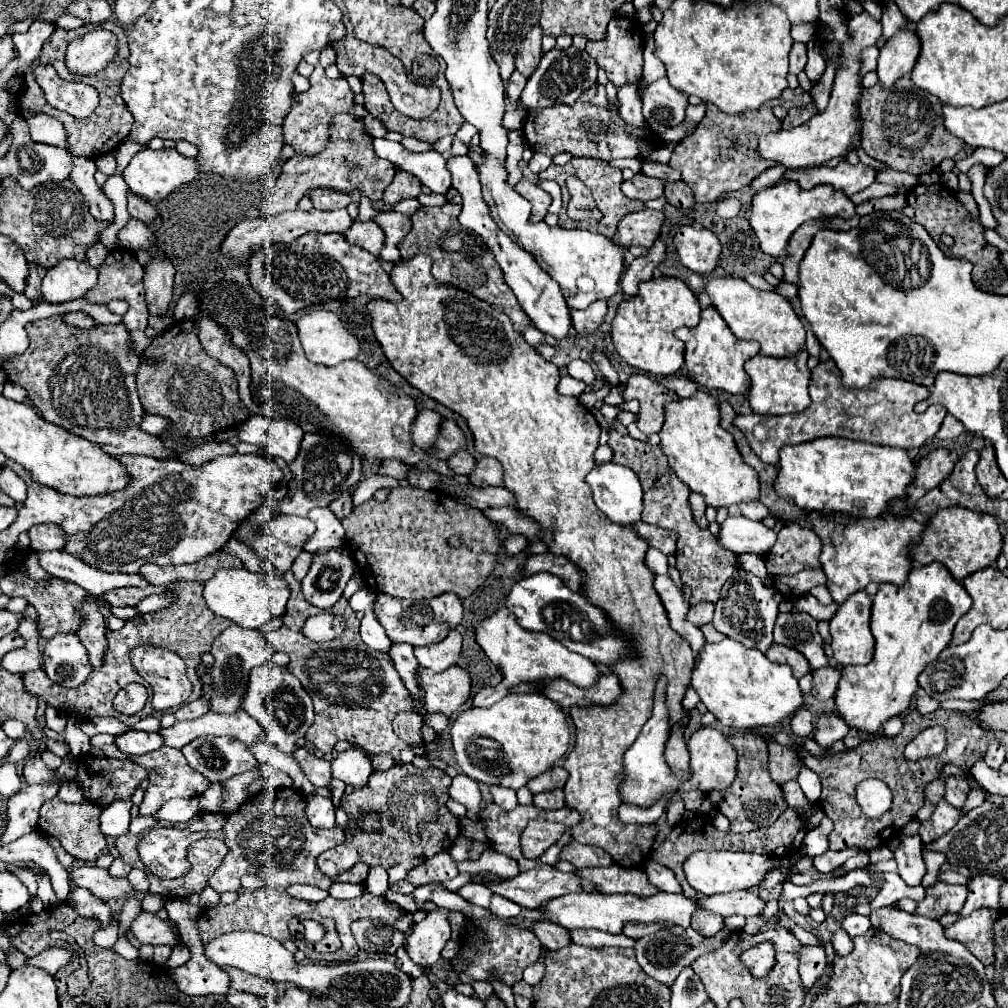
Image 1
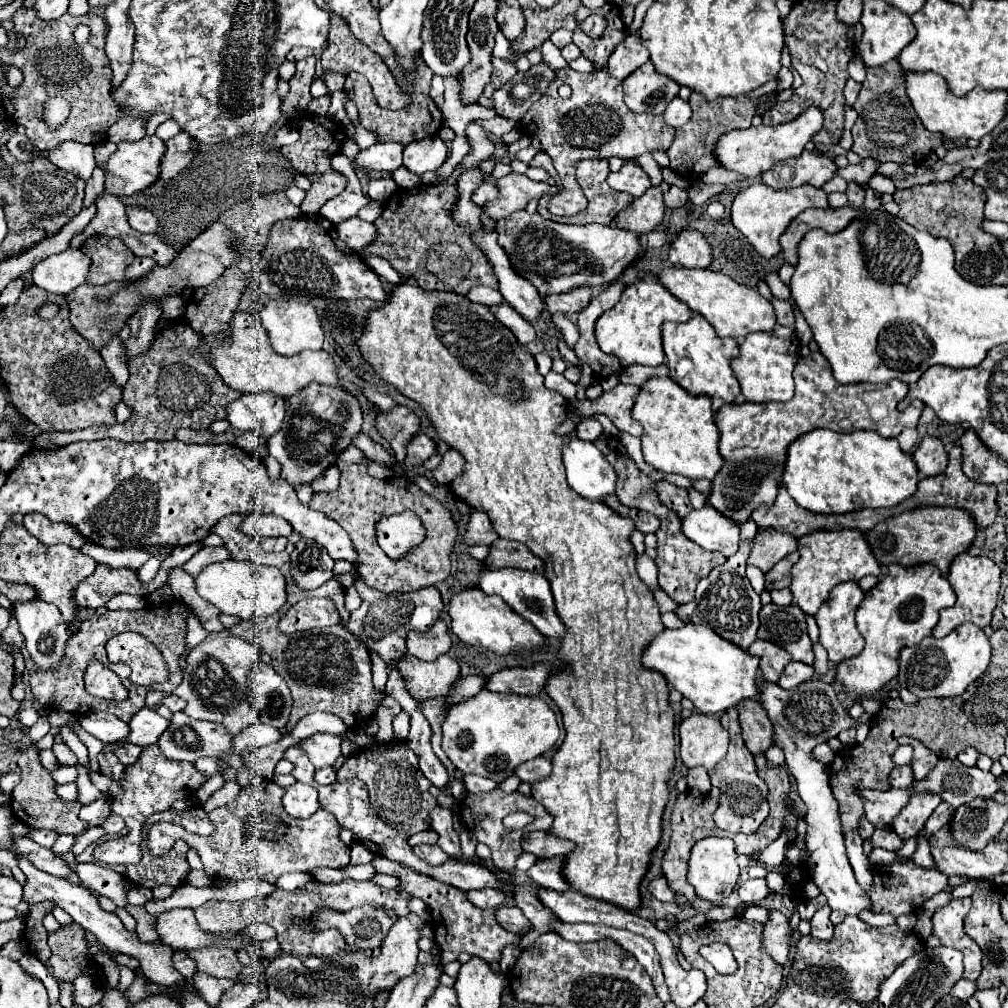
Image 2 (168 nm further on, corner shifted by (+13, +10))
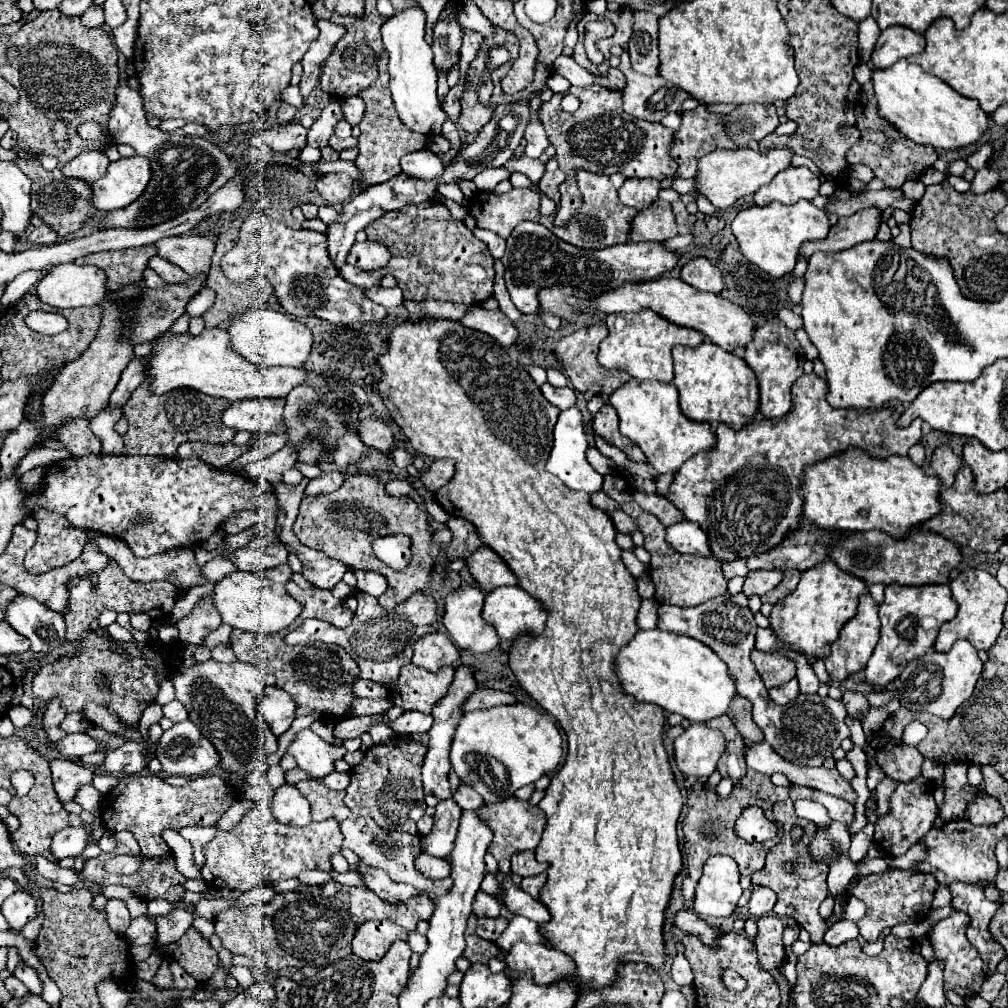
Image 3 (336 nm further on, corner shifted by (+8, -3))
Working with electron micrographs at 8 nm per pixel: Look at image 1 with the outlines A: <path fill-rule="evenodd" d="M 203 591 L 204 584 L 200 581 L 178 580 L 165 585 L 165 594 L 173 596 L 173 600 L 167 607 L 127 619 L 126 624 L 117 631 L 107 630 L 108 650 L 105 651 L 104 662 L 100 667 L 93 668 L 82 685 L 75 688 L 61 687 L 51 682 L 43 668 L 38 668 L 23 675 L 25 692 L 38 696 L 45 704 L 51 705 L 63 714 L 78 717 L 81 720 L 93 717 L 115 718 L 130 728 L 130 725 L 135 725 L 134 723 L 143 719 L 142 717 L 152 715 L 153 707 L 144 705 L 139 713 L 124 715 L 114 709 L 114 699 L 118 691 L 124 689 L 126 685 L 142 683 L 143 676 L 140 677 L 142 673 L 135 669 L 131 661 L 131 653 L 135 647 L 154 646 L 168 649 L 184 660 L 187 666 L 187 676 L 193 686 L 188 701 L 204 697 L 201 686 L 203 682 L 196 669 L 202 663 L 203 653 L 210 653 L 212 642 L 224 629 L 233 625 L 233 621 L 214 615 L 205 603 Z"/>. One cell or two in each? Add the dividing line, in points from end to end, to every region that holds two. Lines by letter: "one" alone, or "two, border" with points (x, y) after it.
A: one

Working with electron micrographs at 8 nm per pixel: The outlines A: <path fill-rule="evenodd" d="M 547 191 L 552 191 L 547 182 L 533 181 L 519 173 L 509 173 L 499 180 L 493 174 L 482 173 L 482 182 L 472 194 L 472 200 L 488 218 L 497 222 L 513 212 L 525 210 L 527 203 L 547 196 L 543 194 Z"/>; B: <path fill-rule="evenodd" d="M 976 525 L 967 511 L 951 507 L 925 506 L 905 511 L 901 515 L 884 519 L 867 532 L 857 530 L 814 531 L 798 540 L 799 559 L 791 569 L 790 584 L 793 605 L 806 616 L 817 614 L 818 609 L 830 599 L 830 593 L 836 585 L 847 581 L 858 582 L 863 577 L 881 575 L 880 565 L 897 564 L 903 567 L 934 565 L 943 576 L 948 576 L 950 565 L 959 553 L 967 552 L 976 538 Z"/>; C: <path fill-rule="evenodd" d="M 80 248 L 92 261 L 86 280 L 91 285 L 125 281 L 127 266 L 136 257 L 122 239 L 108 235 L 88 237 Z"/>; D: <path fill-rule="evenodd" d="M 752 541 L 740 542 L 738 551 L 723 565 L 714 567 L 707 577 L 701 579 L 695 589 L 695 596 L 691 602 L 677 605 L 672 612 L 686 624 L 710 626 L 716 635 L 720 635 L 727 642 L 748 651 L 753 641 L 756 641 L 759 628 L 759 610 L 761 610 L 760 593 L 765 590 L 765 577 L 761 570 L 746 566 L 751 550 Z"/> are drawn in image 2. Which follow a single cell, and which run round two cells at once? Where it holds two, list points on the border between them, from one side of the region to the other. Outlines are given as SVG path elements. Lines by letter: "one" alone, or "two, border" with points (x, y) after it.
A: two, border (496, 180), (497, 194), (482, 208)
B: two, border (864, 532), (865, 545), (880, 564)
C: one
D: two, border (747, 567), (745, 573), (750, 586), (758, 594)

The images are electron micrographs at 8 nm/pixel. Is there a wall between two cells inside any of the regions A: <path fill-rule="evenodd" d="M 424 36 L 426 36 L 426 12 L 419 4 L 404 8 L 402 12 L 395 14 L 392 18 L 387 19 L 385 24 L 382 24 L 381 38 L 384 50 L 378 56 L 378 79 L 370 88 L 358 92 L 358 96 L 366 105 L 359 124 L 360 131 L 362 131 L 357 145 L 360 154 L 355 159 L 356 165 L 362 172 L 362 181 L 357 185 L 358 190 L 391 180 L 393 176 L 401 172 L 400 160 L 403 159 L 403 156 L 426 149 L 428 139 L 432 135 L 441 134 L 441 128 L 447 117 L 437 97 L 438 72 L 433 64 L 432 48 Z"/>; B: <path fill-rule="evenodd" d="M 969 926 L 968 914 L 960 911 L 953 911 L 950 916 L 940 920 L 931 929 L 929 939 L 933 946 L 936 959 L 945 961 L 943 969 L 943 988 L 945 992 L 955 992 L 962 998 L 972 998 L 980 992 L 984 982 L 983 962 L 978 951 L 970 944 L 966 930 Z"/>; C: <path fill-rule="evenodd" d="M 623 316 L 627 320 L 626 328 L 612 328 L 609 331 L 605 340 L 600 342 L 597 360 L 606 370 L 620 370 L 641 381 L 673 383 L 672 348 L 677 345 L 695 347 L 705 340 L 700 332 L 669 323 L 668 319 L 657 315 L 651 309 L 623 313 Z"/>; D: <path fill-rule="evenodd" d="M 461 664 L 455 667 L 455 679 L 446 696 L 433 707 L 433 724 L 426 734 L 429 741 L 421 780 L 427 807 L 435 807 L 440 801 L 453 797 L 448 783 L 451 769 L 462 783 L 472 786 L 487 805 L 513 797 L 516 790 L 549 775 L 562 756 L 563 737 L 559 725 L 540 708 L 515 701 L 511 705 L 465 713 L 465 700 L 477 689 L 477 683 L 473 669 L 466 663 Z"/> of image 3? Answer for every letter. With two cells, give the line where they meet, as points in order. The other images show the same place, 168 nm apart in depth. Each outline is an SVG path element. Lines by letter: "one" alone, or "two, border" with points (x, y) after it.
A: two, border (384, 49), (388, 56), (388, 85), (396, 113), (413, 131), (431, 135)
B: one
C: one
D: two, border (465, 713), (456, 724), (450, 743), (448, 758), (452, 768)

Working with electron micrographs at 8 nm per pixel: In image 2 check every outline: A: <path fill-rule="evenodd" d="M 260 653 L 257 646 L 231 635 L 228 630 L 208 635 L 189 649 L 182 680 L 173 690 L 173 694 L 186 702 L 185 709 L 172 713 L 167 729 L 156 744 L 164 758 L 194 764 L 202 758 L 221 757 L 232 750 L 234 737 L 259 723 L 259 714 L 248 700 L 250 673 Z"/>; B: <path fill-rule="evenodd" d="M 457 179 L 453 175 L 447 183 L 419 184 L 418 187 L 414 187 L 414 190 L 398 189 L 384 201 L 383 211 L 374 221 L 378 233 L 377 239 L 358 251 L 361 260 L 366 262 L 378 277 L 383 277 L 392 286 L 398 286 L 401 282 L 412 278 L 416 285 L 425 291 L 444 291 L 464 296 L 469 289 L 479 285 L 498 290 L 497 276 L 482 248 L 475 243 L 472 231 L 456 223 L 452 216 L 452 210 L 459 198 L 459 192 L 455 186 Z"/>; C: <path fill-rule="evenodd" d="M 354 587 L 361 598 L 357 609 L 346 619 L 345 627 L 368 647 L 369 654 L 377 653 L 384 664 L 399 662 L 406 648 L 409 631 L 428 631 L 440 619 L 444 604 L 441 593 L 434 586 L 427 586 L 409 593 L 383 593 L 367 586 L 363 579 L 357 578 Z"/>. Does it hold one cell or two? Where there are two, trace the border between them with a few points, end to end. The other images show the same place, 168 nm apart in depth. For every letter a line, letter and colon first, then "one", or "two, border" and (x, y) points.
A: two, border (183, 712), (192, 718), (215, 722), (221, 725), (233, 737)
B: two, border (366, 261), (372, 254), (382, 256), (403, 280)
C: one

